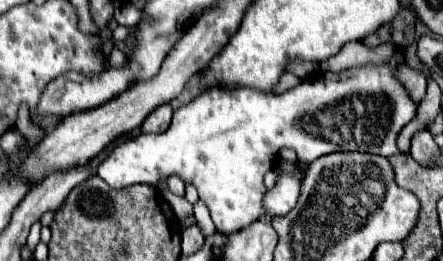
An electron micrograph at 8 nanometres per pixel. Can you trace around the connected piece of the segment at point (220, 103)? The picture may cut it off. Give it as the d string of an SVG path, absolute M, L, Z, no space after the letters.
M396 51L392 55L392 59L388 63L366 63L366 65L360 65L360 67L350 67L350 69L344 69L340 73L322 73L318 77L312 77L312 79L304 79L300 85L280 93L280 95L264 95L256 89L248 89L248 87L238 87L238 89L222 89L222 87L212 87L204 93L200 93L198 97L194 97L188 105L182 105L178 111L174 111L174 117L172 117L172 125L166 133L158 133L158 135L140 135L136 139L128 139L126 143L118 145L98 167L96 175L100 175L110 187L114 189L122 189L122 187L128 187L128 185L136 185L136 183L150 183L150 185L156 185L160 179L166 179L170 177L172 173L180 175L184 183L192 183L196 189L198 189L198 195L200 199L208 205L210 209L210 215L212 215L212 221L216 225L218 231L222 233L234 233L236 229L244 229L246 225L250 225L252 221L256 221L262 213L264 213L264 207L262 207L262 199L266 195L266 187L264 187L264 175L272 169L272 163L278 155L278 149L282 147L292 147L296 153L298 153L298 159L300 161L314 161L322 155L328 155L328 153L334 153L334 151L360 151L360 153L372 153L372 155L382 155L382 157L390 157L390 155L396 155L396 135L400 133L400 129L412 121L412 117L416 115L416 109L418 105L408 97L408 91L404 89L404 85L400 85L400 81L396 81L396 65L402 65L404 63L404 55L402 51Z

